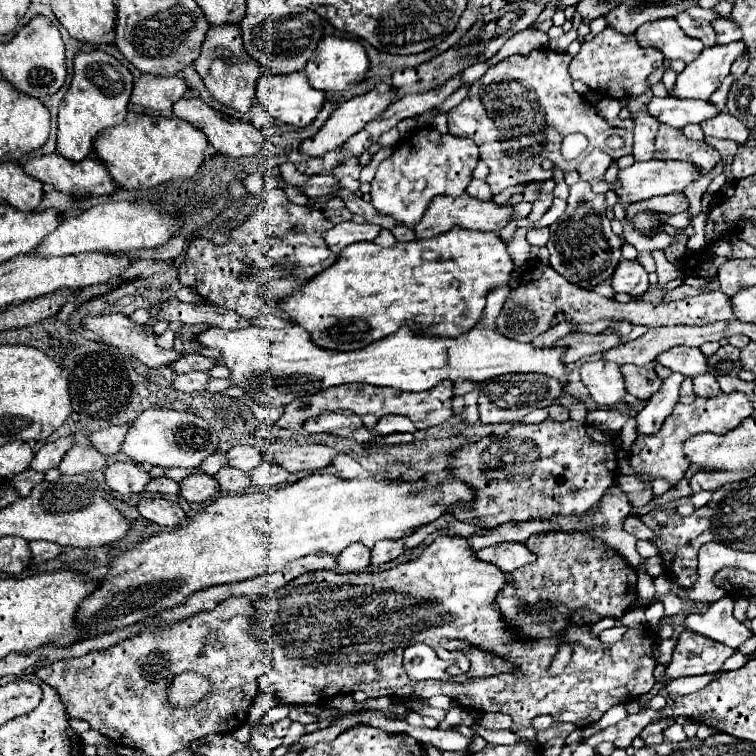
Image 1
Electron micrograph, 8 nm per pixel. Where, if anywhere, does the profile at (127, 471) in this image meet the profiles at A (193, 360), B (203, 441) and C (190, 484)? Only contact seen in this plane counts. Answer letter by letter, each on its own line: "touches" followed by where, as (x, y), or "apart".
A: apart
B: touches (138, 463)
C: apart

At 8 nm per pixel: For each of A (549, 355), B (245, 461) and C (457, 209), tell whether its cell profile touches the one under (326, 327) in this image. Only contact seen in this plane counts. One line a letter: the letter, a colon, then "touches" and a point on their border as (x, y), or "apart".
A: touches (354, 349)
B: apart
C: touches (459, 227)

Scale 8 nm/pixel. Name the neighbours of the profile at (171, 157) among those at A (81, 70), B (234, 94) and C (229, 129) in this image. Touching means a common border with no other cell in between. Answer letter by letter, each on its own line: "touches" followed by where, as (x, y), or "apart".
A: touches (107, 128)
B: apart
C: touches (192, 125)

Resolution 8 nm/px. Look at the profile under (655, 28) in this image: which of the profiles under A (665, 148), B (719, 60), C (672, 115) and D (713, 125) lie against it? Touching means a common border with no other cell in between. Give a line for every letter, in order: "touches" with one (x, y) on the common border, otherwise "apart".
A: apart
B: touches (696, 57)
C: apart
D: apart

